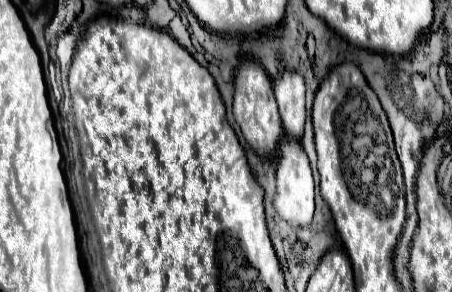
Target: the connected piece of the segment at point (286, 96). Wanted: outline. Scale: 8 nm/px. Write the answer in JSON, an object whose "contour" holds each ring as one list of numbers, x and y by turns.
{"contour":[[282,70,274,80,274,96,280,108,280,118,284,126,284,134,288,138,300,140,304,134,306,120,306,102,304,102,304,78,298,72]]}

